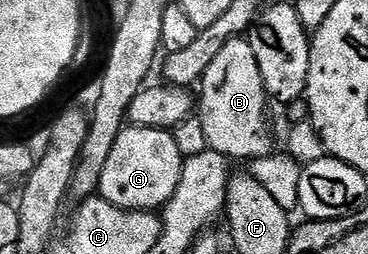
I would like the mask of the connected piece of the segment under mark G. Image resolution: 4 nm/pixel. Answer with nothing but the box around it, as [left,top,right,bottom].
[99,126,185,211]

